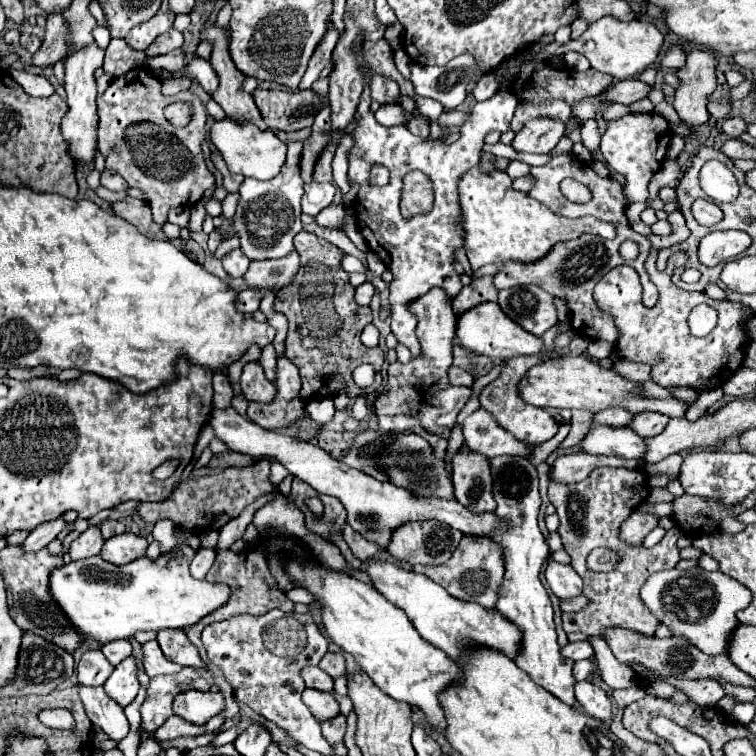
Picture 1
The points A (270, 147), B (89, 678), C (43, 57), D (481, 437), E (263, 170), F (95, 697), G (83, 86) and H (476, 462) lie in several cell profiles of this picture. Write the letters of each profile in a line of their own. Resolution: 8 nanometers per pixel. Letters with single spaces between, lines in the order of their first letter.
A E
B
C
D
F
G
H

